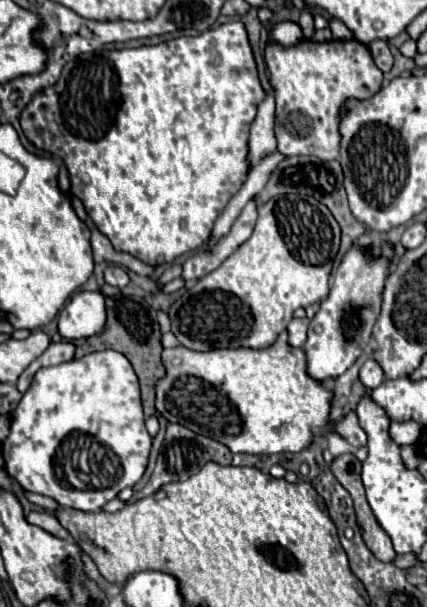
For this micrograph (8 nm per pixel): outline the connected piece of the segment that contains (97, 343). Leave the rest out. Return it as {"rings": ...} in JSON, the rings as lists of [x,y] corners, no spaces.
{"rings":[[[117,295],[117,297],[105,297],[107,305],[107,323],[105,329],[91,339],[87,339],[87,351],[99,351],[99,349],[115,349],[123,353],[129,363],[133,365],[139,381],[141,381],[141,397],[143,397],[143,409],[145,417],[155,415],[155,381],[163,377],[165,369],[161,365],[161,331],[157,323],[155,309],[151,309],[143,297],[139,295]]]}

